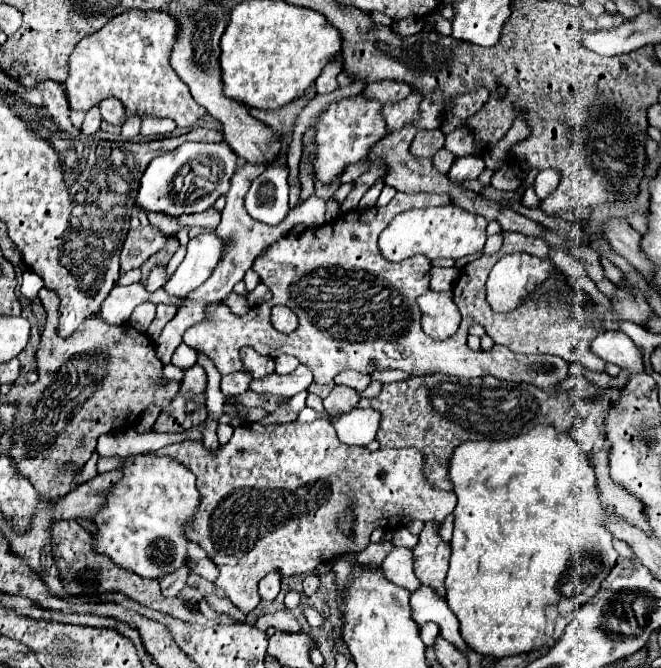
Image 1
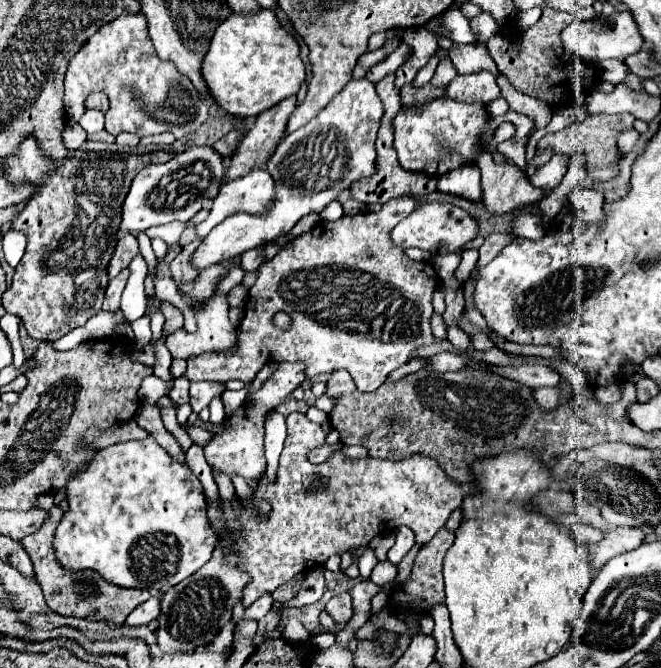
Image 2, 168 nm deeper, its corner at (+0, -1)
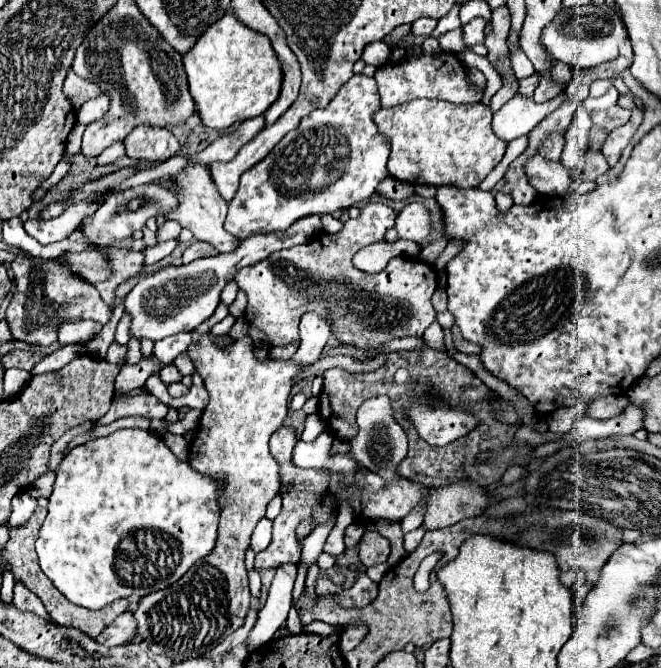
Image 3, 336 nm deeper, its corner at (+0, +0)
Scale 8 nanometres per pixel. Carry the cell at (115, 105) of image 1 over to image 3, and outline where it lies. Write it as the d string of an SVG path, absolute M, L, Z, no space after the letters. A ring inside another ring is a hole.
M69 70L67 78L65 78L65 84L63 84L63 92L65 96L73 102L75 108L79 108L81 104L85 104L89 98L95 98L97 94L101 94L99 86L93 84L93 82L87 82L79 76L73 74L73 70Z

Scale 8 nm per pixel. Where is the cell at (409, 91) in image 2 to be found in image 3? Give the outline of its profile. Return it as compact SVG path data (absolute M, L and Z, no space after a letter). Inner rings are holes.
M443 52L439 56L419 56L419 58L407 58L401 64L381 66L375 72L375 80L379 84L381 104L383 108L399 106L417 98L435 98L435 100L447 100L455 104L467 104L467 102L479 102L481 94L475 92L471 86L465 66L459 62L459 58L453 52Z

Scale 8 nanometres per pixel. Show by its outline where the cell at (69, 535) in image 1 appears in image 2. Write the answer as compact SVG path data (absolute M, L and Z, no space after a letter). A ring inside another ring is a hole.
M51 507L47 511L47 517L35 533L27 535L21 539L21 547L29 553L37 583L41 585L41 591L45 595L45 603L51 611L59 615L73 615L73 617L85 617L91 621L107 621L113 623L115 627L125 621L125 617L143 601L147 601L151 595L149 591L141 589L123 589L123 587L113 587L111 583L105 583L101 575L93 575L93 571L79 571L77 575L69 575L69 571L61 571L57 563L53 563L53 547L49 543L53 541L53 531L57 525L57 519L61 519L61 509Z

